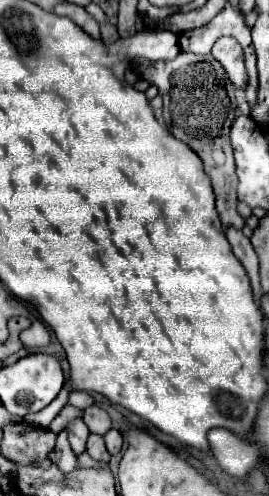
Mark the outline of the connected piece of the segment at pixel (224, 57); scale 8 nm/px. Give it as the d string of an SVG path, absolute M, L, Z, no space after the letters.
M221 37L219 41L215 41L211 53L227 69L231 83L237 85L239 89L243 89L247 85L247 73L245 73L245 65L243 65L241 45L231 37Z

